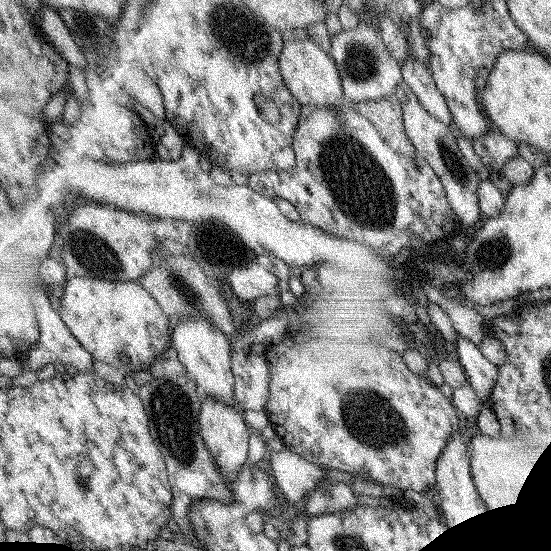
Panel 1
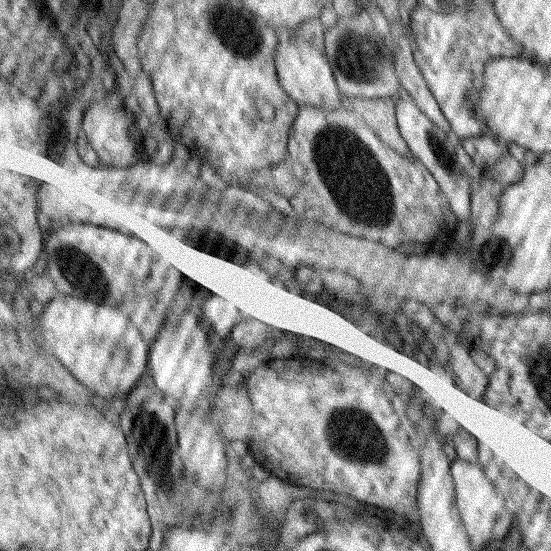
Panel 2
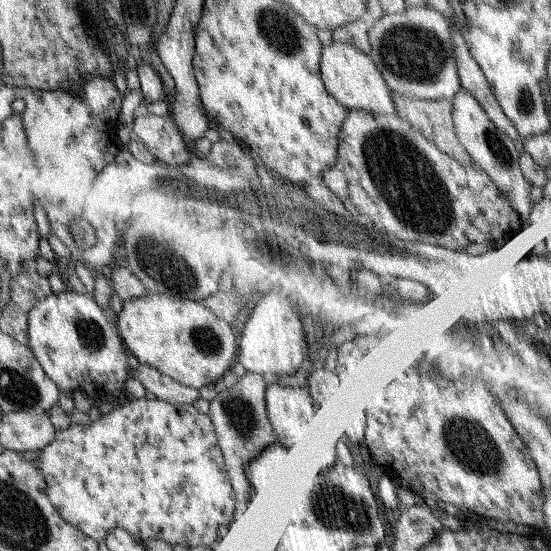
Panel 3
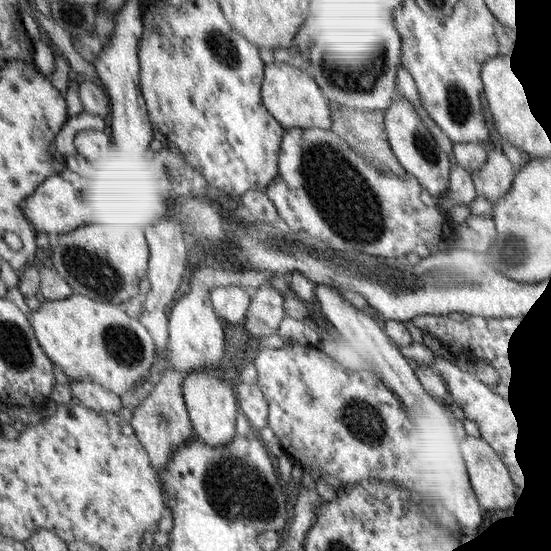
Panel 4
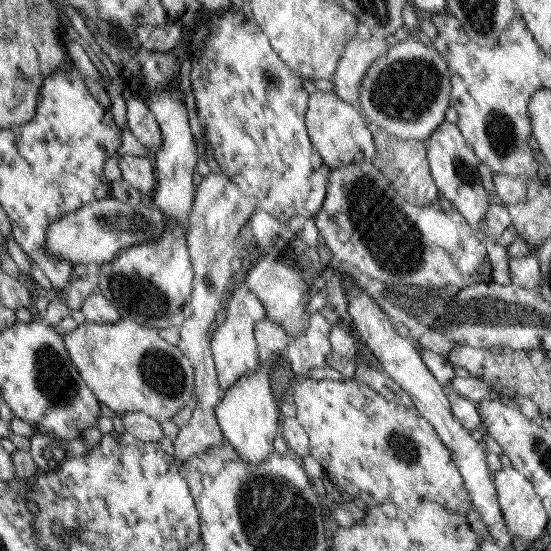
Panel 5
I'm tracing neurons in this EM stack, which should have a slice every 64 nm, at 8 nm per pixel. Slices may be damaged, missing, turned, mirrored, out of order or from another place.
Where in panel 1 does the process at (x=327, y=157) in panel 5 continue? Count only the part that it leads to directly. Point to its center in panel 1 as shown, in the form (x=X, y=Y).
(x=308, y=73)

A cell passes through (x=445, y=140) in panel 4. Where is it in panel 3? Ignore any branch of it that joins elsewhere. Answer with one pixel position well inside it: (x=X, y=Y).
(x=473, y=79)

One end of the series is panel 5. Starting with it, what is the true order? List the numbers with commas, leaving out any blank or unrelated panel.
5, 4, 3, 2, 1

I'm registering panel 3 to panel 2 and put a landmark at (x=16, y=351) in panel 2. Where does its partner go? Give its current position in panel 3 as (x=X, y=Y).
(x=100, y=346)

